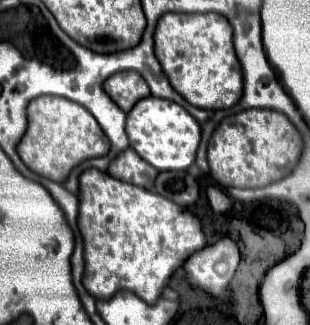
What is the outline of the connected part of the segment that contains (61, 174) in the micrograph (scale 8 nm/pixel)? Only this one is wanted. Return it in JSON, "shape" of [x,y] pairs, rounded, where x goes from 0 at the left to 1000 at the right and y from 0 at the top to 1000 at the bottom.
{"shape":[[[129,295],[90,320],[90,400],[58,443],[58,474],[116,535],[181,560],[213,560],[232,517],[258,498],[348,468],[355,449],[342,412],[271,326],[194,295]]]}

